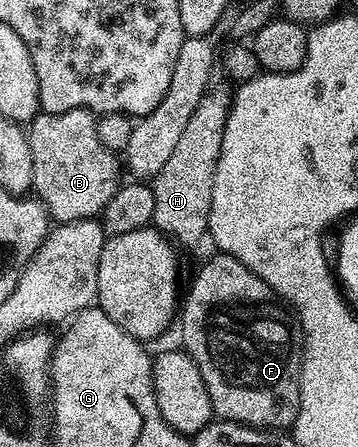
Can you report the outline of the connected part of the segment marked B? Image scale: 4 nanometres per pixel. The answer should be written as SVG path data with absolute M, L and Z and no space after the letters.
M71 109L67 113L38 113L28 124L29 148L31 149L31 169L36 198L43 204L50 220L58 224L74 223L80 219L97 219L104 211L107 201L116 193L118 156L101 144L97 136L97 119L87 109Z

